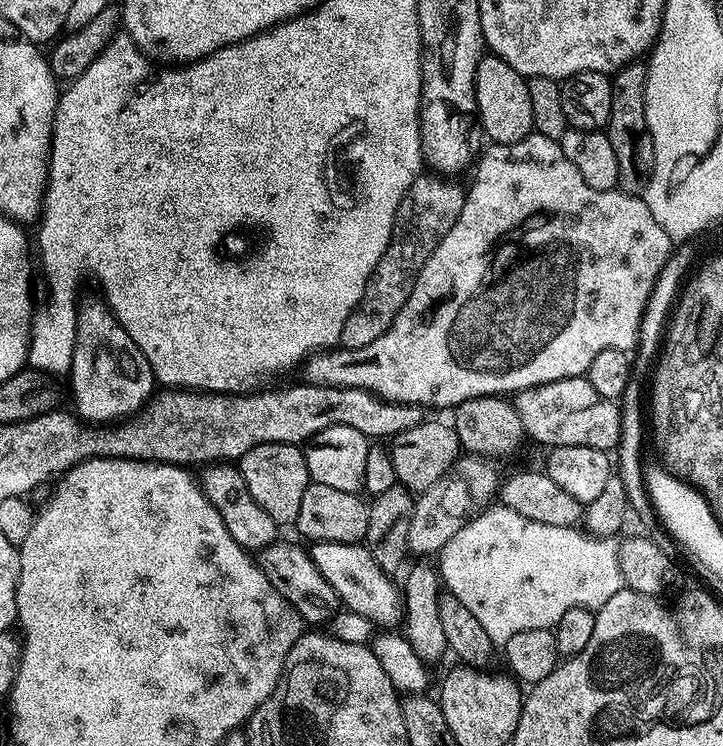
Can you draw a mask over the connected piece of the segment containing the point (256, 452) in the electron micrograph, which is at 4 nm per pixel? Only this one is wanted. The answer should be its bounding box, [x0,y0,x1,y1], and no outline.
[238,442,310,525]

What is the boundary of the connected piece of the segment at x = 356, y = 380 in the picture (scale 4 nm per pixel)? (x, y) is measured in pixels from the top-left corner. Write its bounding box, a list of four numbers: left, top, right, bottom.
[302,134,674,410]

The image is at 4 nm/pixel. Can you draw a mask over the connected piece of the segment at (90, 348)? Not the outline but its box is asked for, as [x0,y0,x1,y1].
[71,302,154,426]

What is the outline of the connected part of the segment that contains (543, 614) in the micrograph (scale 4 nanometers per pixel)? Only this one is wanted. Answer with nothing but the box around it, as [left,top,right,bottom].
[438,506,624,646]

